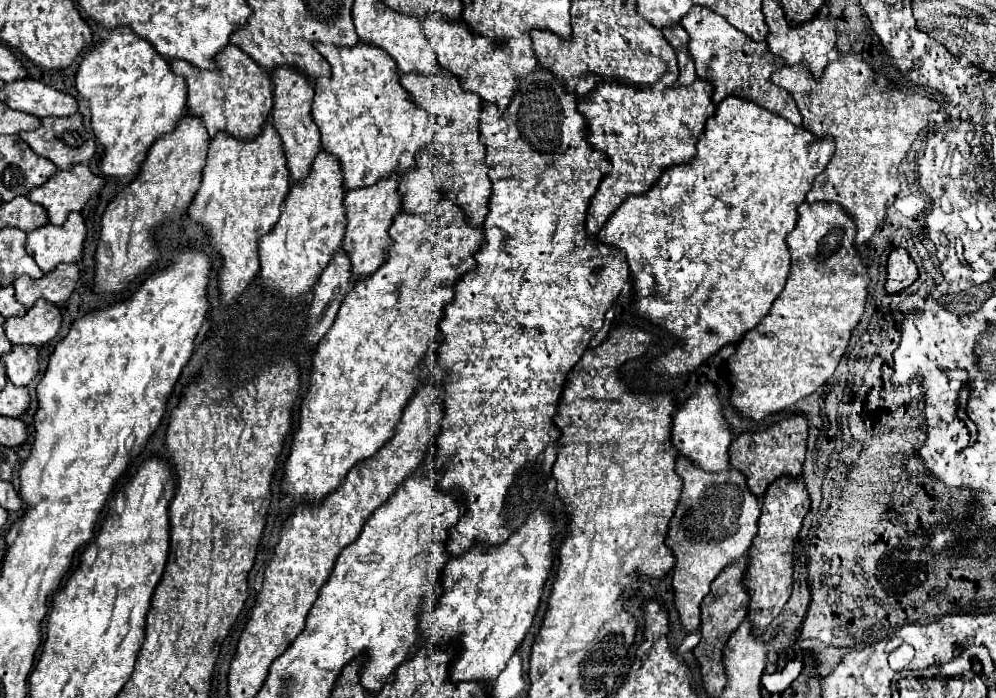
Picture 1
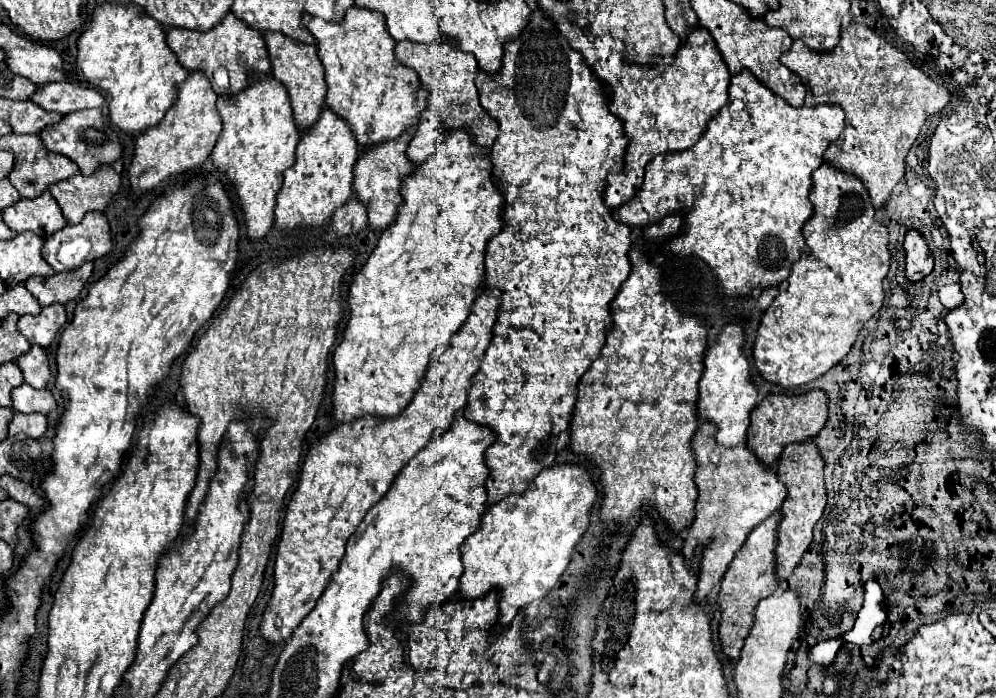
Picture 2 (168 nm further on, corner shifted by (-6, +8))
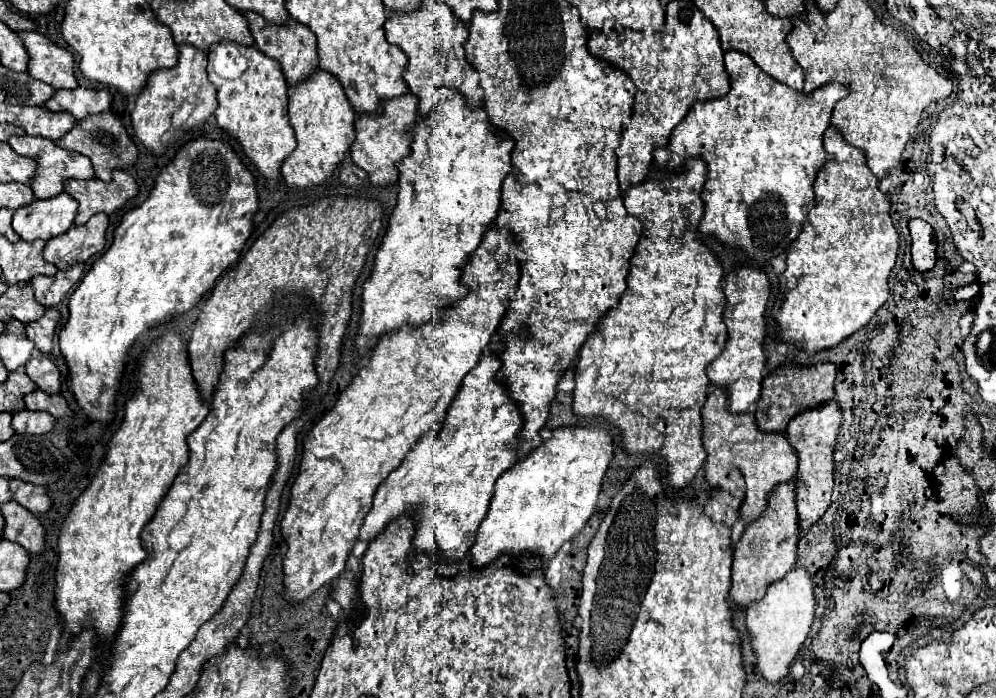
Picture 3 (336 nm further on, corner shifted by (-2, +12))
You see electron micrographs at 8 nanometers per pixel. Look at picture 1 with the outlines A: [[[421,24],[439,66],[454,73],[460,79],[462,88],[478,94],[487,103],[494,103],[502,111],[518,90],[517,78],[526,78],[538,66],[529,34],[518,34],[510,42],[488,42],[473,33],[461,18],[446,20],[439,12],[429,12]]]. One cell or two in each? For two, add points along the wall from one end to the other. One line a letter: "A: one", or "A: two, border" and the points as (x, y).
A: one

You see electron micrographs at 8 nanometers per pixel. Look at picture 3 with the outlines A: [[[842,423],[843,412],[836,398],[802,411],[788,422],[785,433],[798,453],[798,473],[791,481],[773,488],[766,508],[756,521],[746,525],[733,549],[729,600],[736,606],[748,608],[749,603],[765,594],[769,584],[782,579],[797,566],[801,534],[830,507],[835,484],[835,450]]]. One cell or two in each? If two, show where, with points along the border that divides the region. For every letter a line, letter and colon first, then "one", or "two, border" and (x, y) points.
A: two, border (795, 478), (795, 503), (799, 526), (802, 532)

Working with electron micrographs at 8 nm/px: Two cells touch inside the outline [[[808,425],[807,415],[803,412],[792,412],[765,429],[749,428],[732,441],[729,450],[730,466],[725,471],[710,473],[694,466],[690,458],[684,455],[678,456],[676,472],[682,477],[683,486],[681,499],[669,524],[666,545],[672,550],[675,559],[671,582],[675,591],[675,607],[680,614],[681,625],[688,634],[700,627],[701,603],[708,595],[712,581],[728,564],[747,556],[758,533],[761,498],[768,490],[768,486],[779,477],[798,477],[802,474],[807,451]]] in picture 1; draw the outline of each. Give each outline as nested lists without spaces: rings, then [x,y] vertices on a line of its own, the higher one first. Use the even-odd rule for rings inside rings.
[[[803,412],[784,415],[777,423],[765,429],[749,428],[732,441],[729,450],[730,466],[745,475],[748,489],[763,498],[768,486],[779,477],[798,477],[802,474],[807,451],[809,422]]]
[[[681,455],[676,460],[676,472],[682,477],[683,486],[681,499],[669,524],[666,545],[672,550],[675,559],[671,582],[675,591],[675,607],[680,614],[679,619],[683,629],[689,634],[700,627],[701,603],[708,595],[712,581],[728,564],[747,556],[752,541],[758,533],[761,498],[751,493],[745,475],[735,467],[729,466],[725,471],[710,473],[694,466],[690,458]]]

